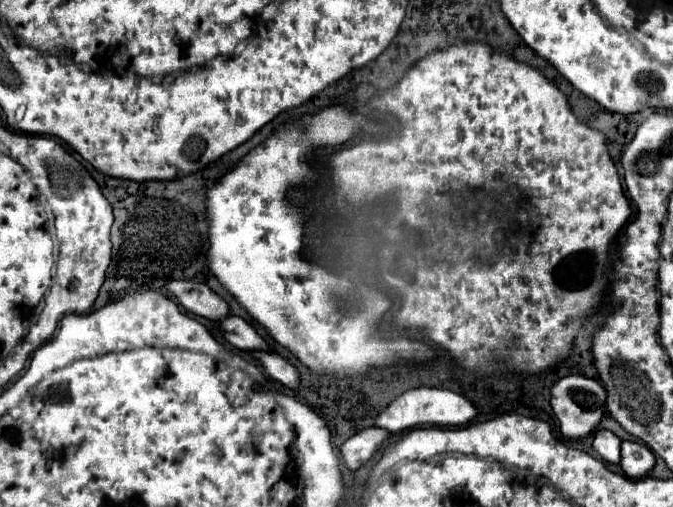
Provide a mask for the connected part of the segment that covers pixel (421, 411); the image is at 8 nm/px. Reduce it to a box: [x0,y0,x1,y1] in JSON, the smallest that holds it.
[375,387,477,433]

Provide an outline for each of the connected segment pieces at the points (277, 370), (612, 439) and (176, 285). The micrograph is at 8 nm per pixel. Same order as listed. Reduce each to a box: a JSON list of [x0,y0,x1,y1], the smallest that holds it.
[[251,351,299,389],[593,429,621,463],[167,281,229,319]]

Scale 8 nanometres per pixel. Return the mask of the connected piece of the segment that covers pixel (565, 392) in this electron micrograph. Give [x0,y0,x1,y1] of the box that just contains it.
[551,375,605,437]

